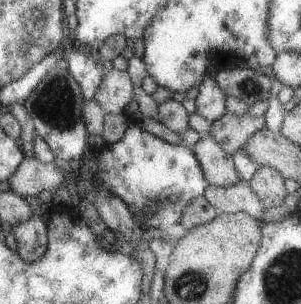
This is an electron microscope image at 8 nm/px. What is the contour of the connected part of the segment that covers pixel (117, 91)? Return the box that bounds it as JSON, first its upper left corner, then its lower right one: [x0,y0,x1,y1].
[96,68,135,113]

